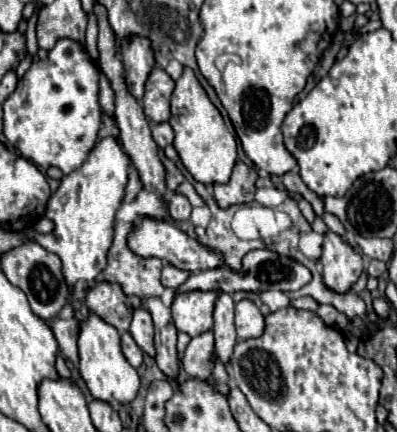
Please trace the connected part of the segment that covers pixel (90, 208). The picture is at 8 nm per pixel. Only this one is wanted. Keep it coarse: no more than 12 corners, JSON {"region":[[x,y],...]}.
{"region":[[104,137],[52,193],[50,235],[70,291],[112,245],[128,153]]}

